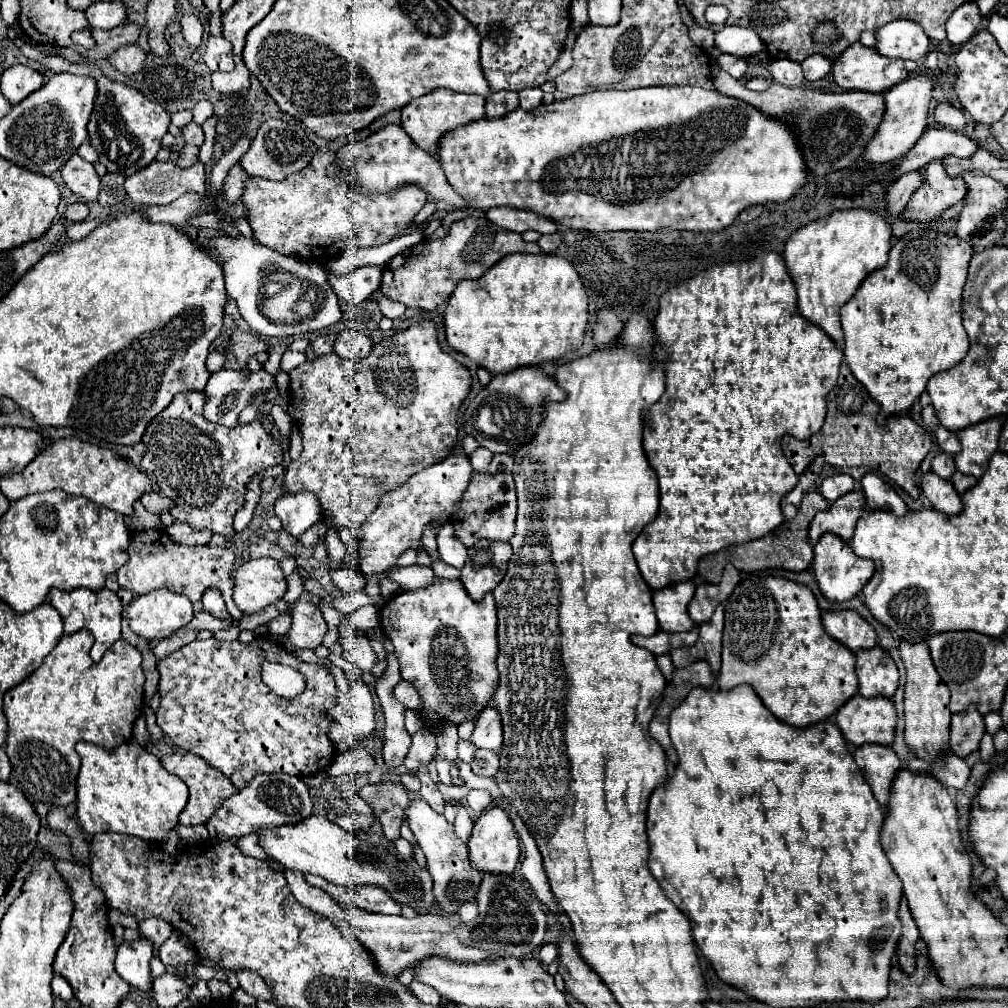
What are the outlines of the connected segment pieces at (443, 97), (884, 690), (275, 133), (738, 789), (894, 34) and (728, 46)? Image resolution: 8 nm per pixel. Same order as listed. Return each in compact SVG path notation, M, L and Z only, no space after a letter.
M433 89L431 93L417 97L401 109L401 127L407 135L425 151L437 153L437 141L443 133L467 125L469 121L485 117L485 97L483 95L463 95L447 89Z
M879 645L857 653L855 671L859 677L859 693L863 697L893 697L899 685L897 665L891 655Z
M291 117L291 121L269 119L261 125L249 151L241 157L239 163L247 175L257 175L257 177L281 181L281 177L289 177L293 173L303 171L311 163L315 153L317 153L317 145L313 143L311 131L301 121L297 121L293 117Z
M697 685L695 689L691 689L691 693L687 693L687 697L683 699L683 703L679 703L679 707L675 707L671 711L669 717L669 735L673 741L673 747L677 751L679 763L673 771L671 777L667 777L667 781L663 785L659 785L653 795L649 797L649 807L647 807L647 835L649 835L649 845L651 845L651 857L649 857L649 869L653 873L653 877L659 881L659 885L665 889L665 895L671 899L683 913L685 917L691 921L693 925L693 939L697 943L697 947L701 949L701 953L713 963L713 969L717 973L717 977L729 985L735 985L739 989L743 989L749 997L759 999L769 1003L771 1007L811 1007L815 1003L821 1001L847 1001L847 999L861 999L861 1001L879 1001L887 995L887 981L889 981L889 971L893 965L893 951L897 947L899 941L899 933L901 933L901 923L897 919L897 909L899 909L899 899L903 895L903 885L897 877L897 873L893 871L889 859L885 857L881 843L879 843L879 831L881 831L881 823L883 823L883 811L881 805L875 801L871 787L867 785L865 777L861 775L859 767L855 765L853 755L847 749L847 741L843 739L843 733L837 729L837 725L829 725L829 723L817 723L817 725L809 725L803 729L785 725L783 721L779 721L759 699L759 695L755 693L755 689L751 689L751 685L741 685L729 691L721 691L721 689L703 689L701 685Z
M899 19L877 29L875 49L885 57L923 61L929 53L929 37L919 23Z
M723 27L719 33L715 33L715 47L735 57L753 55L765 49L759 35L745 27Z

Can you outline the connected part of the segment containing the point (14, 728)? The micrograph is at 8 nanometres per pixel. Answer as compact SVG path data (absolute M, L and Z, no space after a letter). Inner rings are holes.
M81 629L79 633L73 633L73 635L63 635L59 639L59 643L55 645L55 649L47 655L47 659L41 663L39 669L35 669L25 681L21 681L19 685L11 687L3 701L3 709L5 709L5 717L9 721L9 729L7 729L7 741L5 741L5 751L11 759L11 765L17 773L17 779L19 779L19 785L21 785L21 791L31 797L31 799L37 799L37 801L43 801L47 805L69 805L75 801L75 781L77 781L77 771L79 771L79 755L75 753L75 743L77 741L95 741L95 745L121 745L121 743L127 743L131 741L131 731L133 731L133 723L135 719L143 713L143 683L145 683L145 677L143 677L143 671L141 671L141 651L137 647L133 647L131 643L119 639L111 649L105 651L105 655L101 657L99 663L93 663L91 657L89 657L89 649L92 648L94 638L91 633L87 633L87 629Z

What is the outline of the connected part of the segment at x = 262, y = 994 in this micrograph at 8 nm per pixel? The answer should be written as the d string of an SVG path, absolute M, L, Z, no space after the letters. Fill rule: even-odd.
M239 969L237 971L237 979L239 979L241 989L245 993L253 995L255 999L263 999L263 1001L269 1001L271 999L271 989L267 989L267 983L255 971Z

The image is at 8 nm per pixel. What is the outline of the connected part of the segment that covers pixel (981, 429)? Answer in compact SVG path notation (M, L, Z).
M999 419L981 421L979 425L969 425L957 433L963 451L955 455L955 465L961 473L981 477L989 465L989 457L997 451L997 441L1003 423Z

